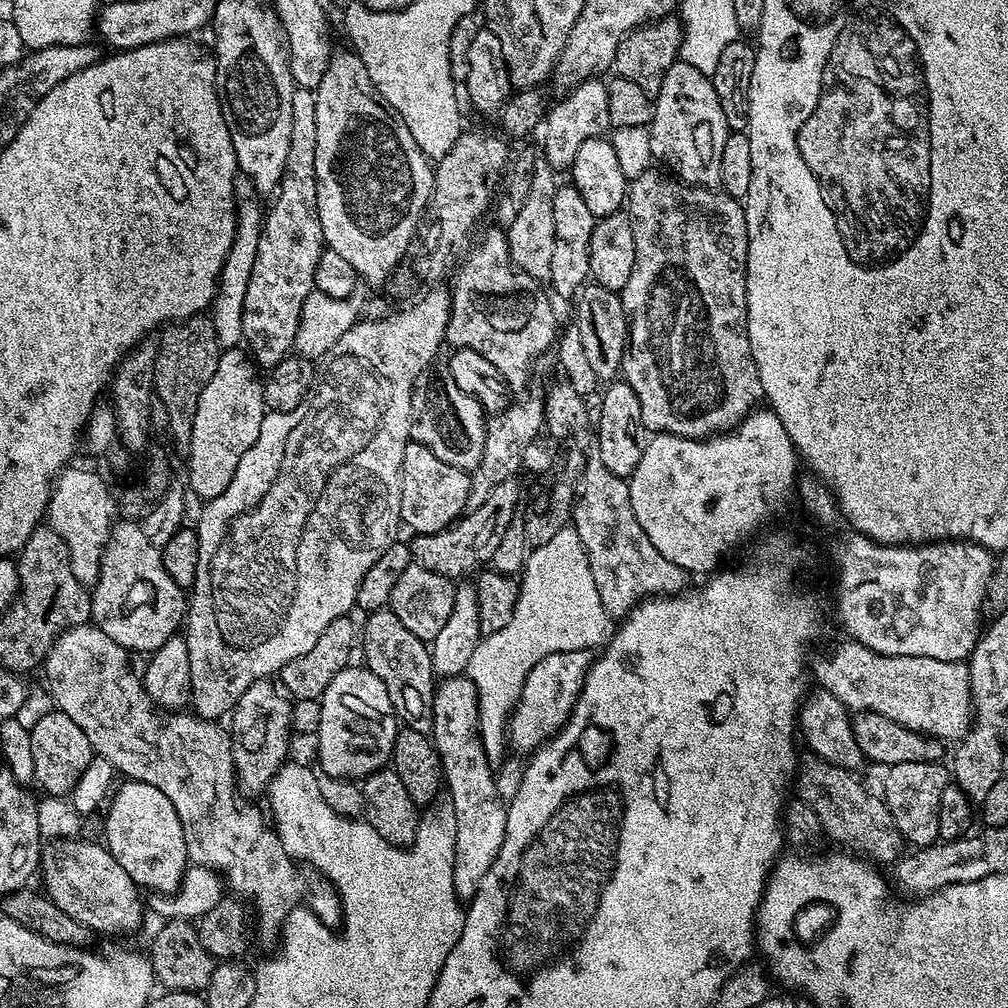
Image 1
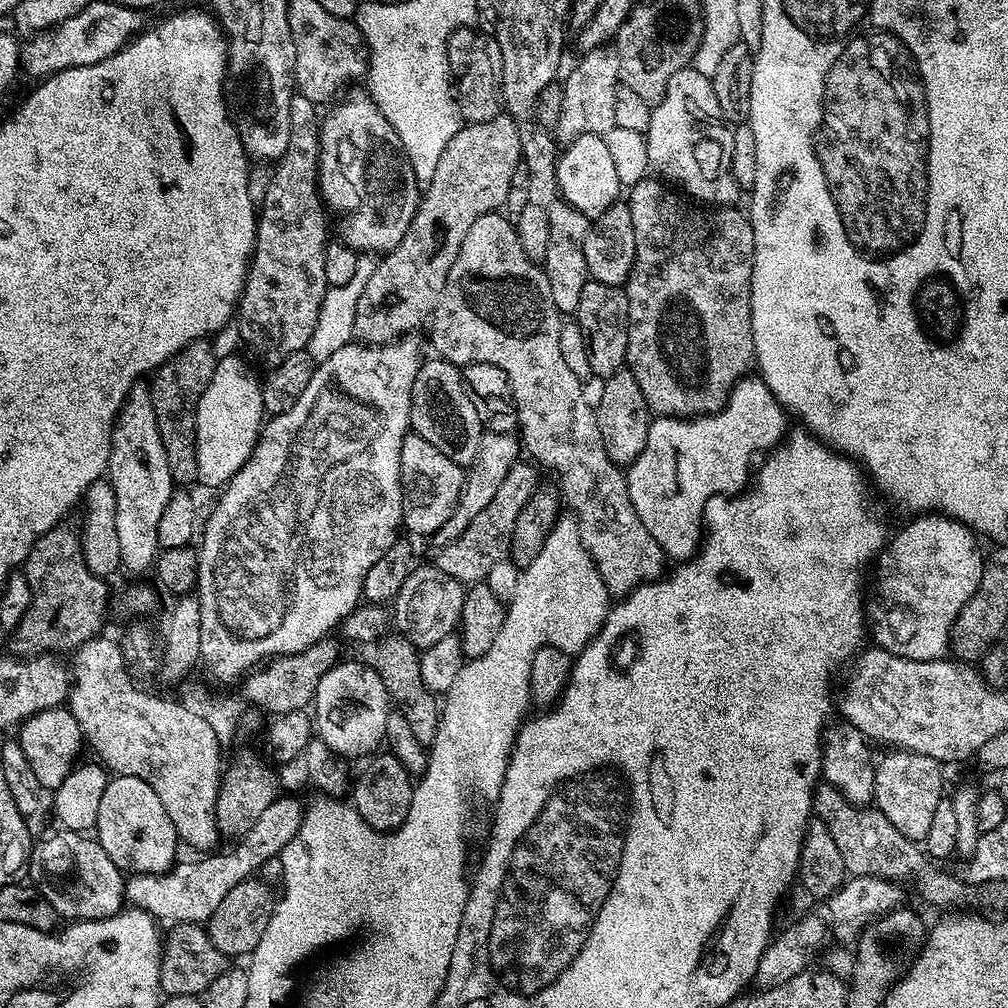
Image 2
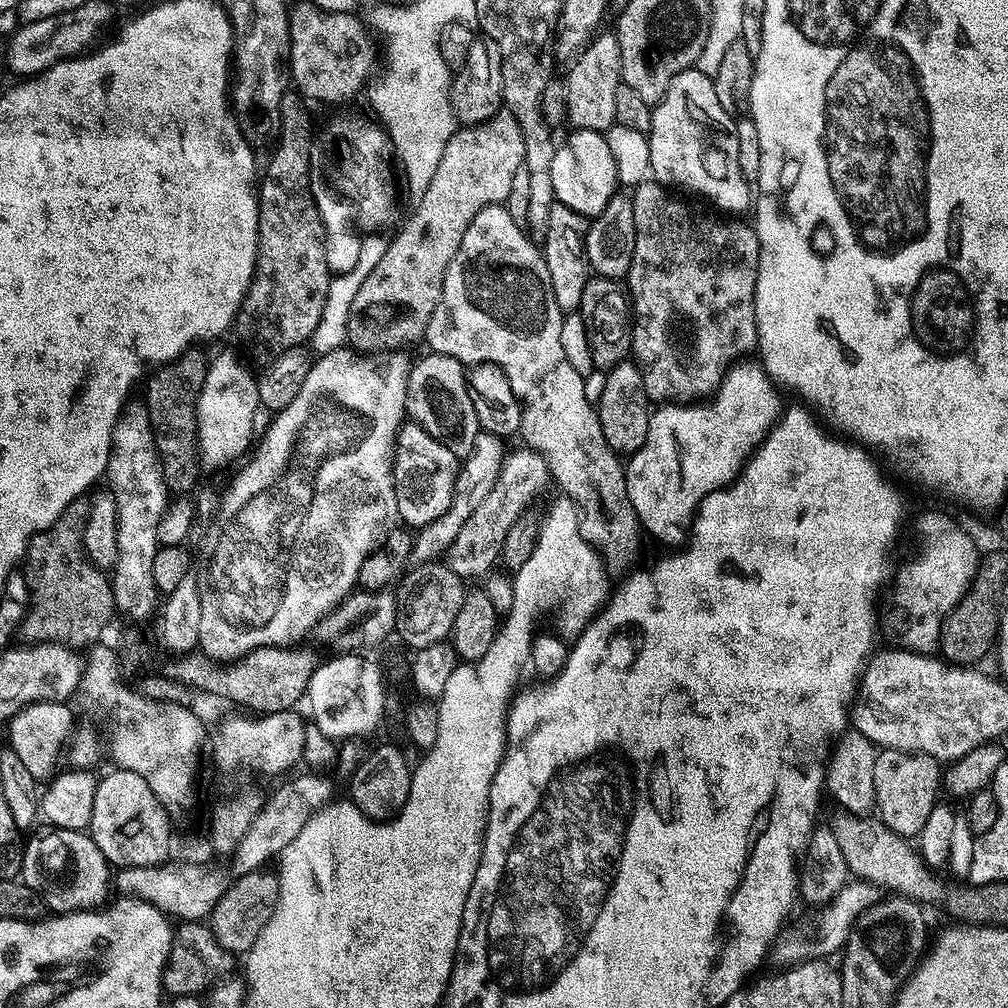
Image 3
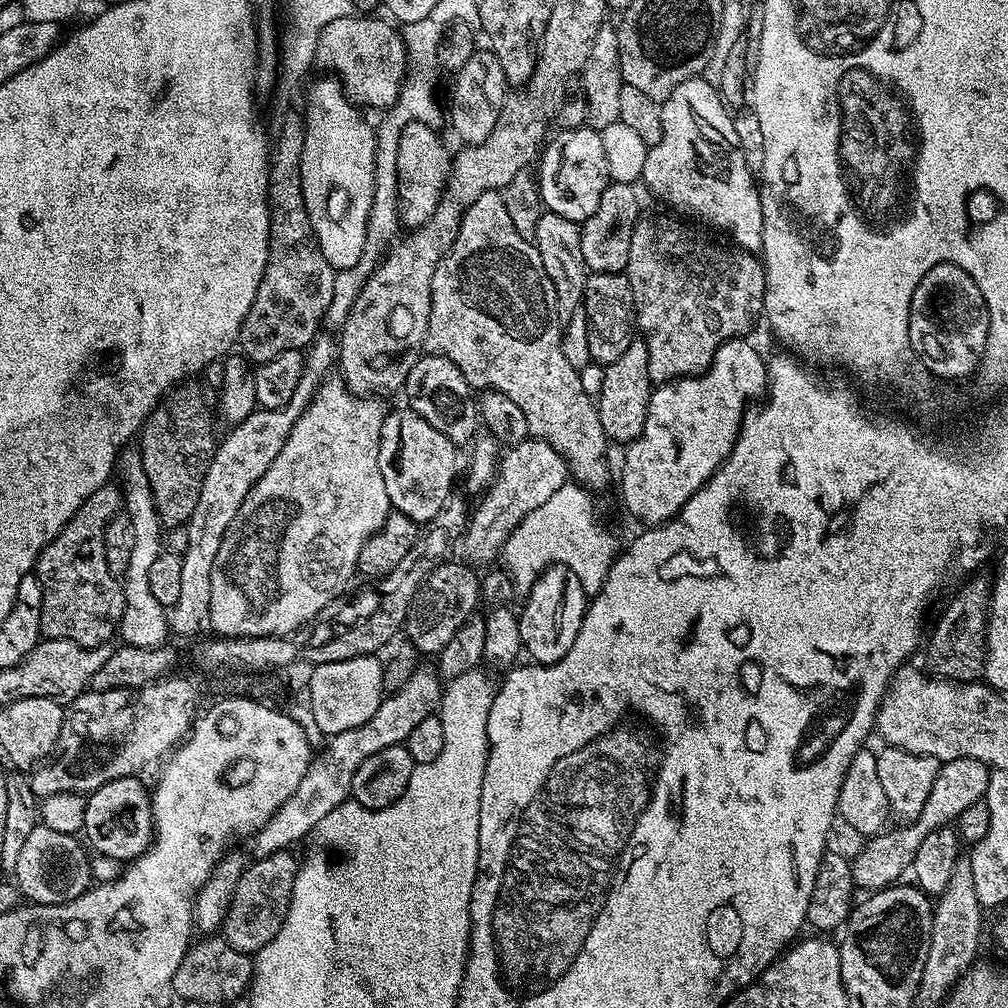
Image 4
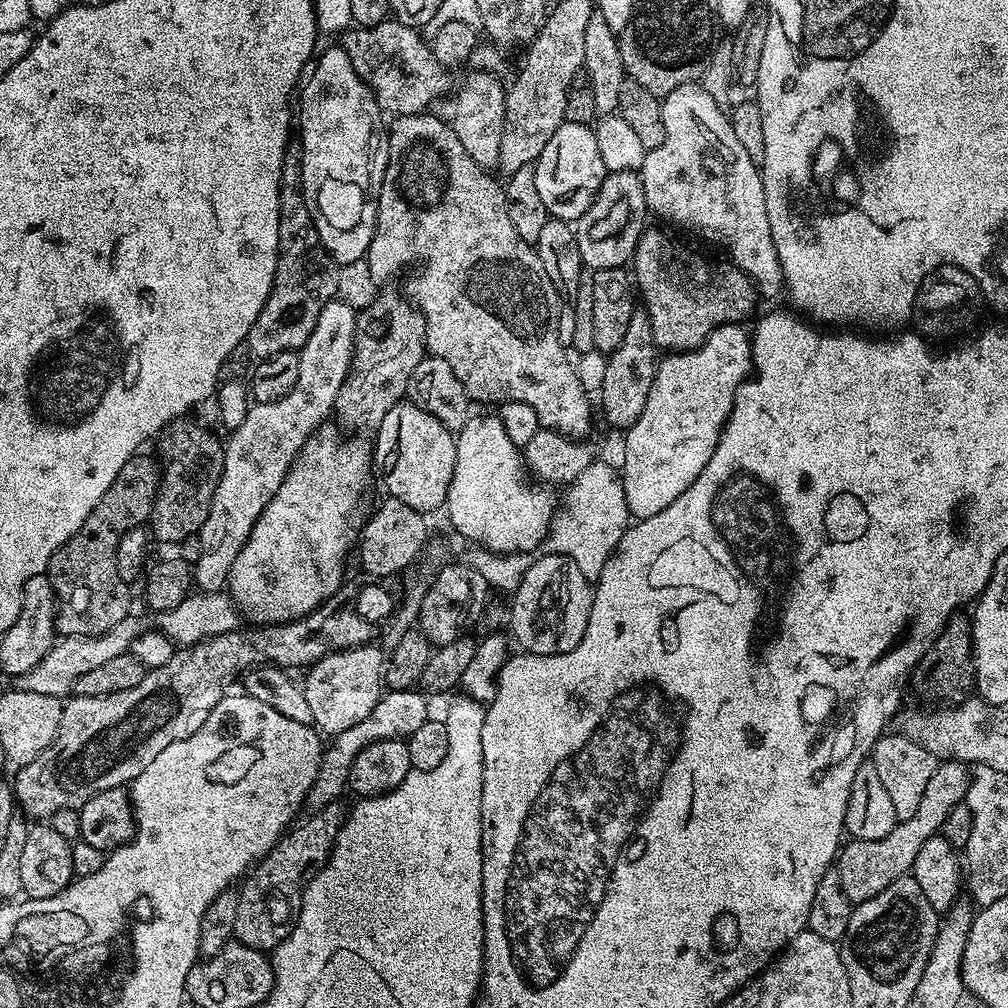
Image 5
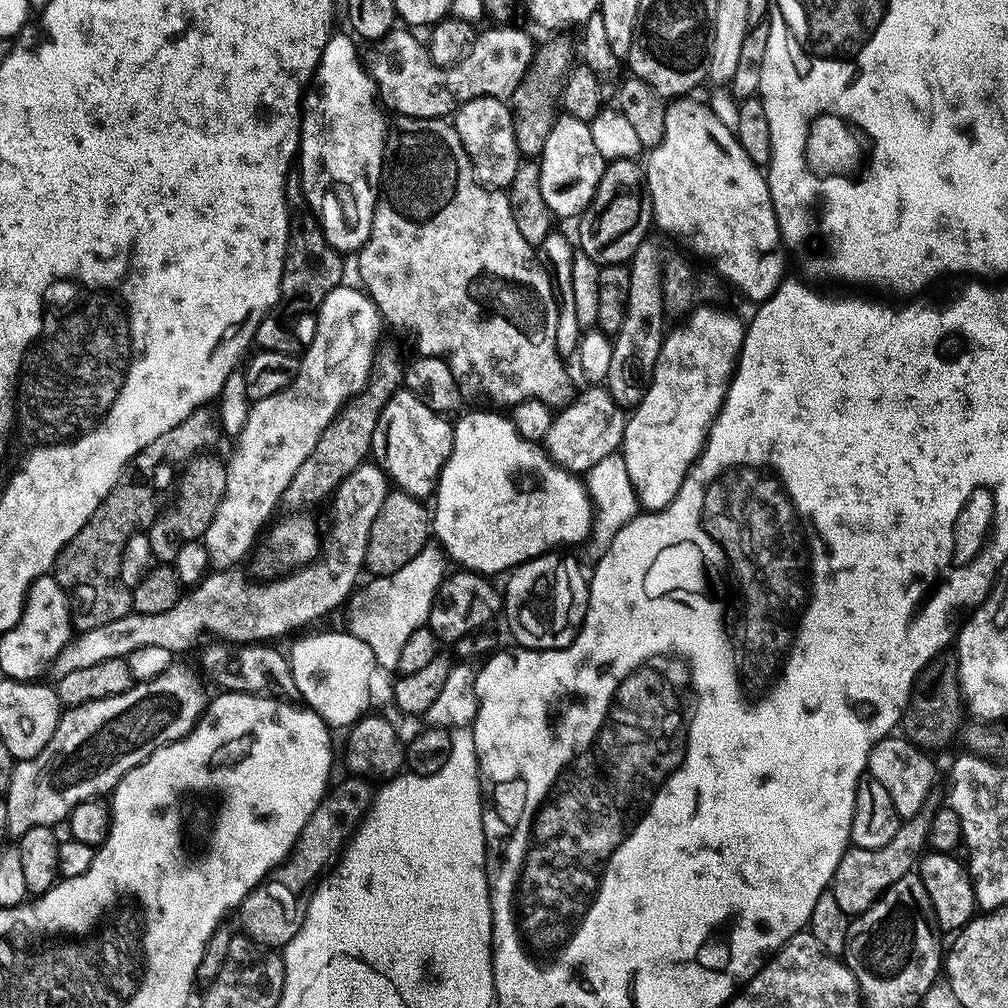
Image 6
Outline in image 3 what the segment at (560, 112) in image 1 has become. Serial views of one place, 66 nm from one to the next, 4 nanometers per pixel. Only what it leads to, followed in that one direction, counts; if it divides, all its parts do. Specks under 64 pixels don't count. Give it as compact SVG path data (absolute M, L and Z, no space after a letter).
M601 31L593 37L591 43L579 53L573 61L574 66L566 75L568 87L569 110L568 120L573 129L585 128L595 132L607 133L616 123L614 102L618 95L618 86L622 83L621 50L613 31Z

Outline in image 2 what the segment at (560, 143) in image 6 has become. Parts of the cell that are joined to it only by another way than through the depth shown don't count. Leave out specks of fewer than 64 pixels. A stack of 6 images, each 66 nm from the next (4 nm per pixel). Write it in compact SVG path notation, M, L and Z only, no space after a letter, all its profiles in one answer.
M582 134L569 141L565 148L568 149L559 153L556 162L556 186L559 195L583 216L595 218L606 214L606 210L610 210L610 206L621 199L622 185L618 182L618 173L603 136Z

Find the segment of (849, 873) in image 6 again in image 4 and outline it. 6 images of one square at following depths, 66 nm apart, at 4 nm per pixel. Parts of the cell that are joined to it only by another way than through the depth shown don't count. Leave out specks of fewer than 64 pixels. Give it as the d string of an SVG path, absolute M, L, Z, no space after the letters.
M956 758L943 761L936 778L933 789L930 790L926 803L922 806L922 812L914 823L899 825L871 837L862 847L860 852L851 859L851 874L854 885L866 892L879 891L895 885L903 873L911 867L915 854L922 846L926 835L934 830L945 828L955 823L957 817L968 806L979 803L988 789L991 771L988 765L980 759Z

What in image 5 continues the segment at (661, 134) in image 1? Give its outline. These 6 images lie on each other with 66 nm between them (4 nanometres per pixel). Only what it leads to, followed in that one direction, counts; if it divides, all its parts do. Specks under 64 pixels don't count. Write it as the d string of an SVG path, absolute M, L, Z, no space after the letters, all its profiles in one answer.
M693 82L678 86L678 90L674 90L669 96L663 97L662 100L662 126L666 126L666 138L662 142L662 146L647 149L644 153L644 165L639 168L640 181L644 187L646 194L646 202L648 203L649 213L661 216L664 220L669 220L672 224L677 224L680 228L685 228L688 232L697 232L704 240L713 240L716 244L721 244L728 253L727 259L731 263L737 264L740 269L747 274L748 277L756 284L757 293L761 297L776 296L779 292L785 291L784 275L782 274L782 266L778 262L778 250L774 250L774 242L770 234L770 218L766 214L766 194L762 186L762 178L760 177L759 167L750 158L750 154L746 154L746 149L742 147L742 142L738 142L738 138L734 135L732 129L732 121L729 113L725 111L721 104L714 102L714 98L710 98L710 94L706 94L706 90L699 83Z

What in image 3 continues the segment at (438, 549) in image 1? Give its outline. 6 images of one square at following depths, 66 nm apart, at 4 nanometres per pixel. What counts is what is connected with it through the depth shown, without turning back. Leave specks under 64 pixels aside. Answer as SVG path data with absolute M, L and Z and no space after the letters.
M520 446L517 452L509 451L498 474L498 482L494 482L494 490L490 490L482 506L470 514L466 526L462 526L458 538L454 538L454 546L450 546L446 553L448 567L453 568L461 578L487 577L501 559L506 534L510 533L511 527L521 523L520 515L547 490L548 484L550 485L550 473L542 453L527 446Z

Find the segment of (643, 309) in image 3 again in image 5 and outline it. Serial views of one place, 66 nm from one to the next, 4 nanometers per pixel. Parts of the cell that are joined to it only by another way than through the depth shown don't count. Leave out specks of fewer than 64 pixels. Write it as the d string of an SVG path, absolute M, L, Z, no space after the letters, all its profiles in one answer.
M645 229L640 236L632 259L632 274L637 291L642 292L644 311L650 318L651 330L657 349L673 352L687 352L698 347L710 333L724 324L744 322L756 308L758 293L756 284L737 264L727 259L707 260L700 252L691 252L684 244L671 240L660 230Z

